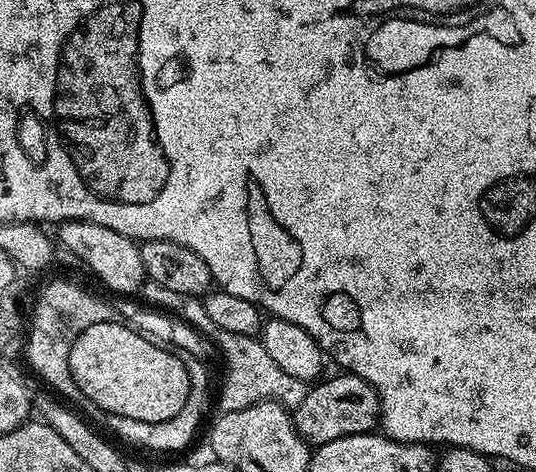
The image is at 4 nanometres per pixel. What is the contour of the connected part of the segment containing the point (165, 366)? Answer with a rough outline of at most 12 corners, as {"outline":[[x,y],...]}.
{"outline":[[118,323],[74,339],[70,375],[104,414],[174,419],[179,352]]}

